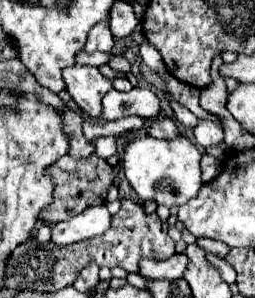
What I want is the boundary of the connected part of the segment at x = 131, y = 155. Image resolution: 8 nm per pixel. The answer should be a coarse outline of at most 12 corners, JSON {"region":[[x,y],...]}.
{"region":[[140,136],[122,166],[142,202],[182,206],[202,188],[186,136]]}

